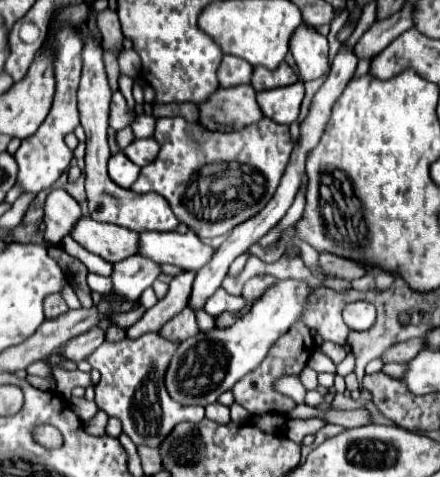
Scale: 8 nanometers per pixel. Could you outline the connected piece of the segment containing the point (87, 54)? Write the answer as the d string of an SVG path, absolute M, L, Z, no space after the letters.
M88 34L88 42L82 52L84 68L82 68L82 80L78 88L78 110L80 110L80 124L86 130L86 194L88 194L88 212L92 220L98 222L108 222L108 224L118 224L134 232L170 232L178 226L178 218L170 210L168 202L160 194L136 194L132 190L124 190L118 184L114 184L108 176L106 162L110 158L110 148L108 148L108 112L110 112L110 86L102 62L102 48L98 42Z

